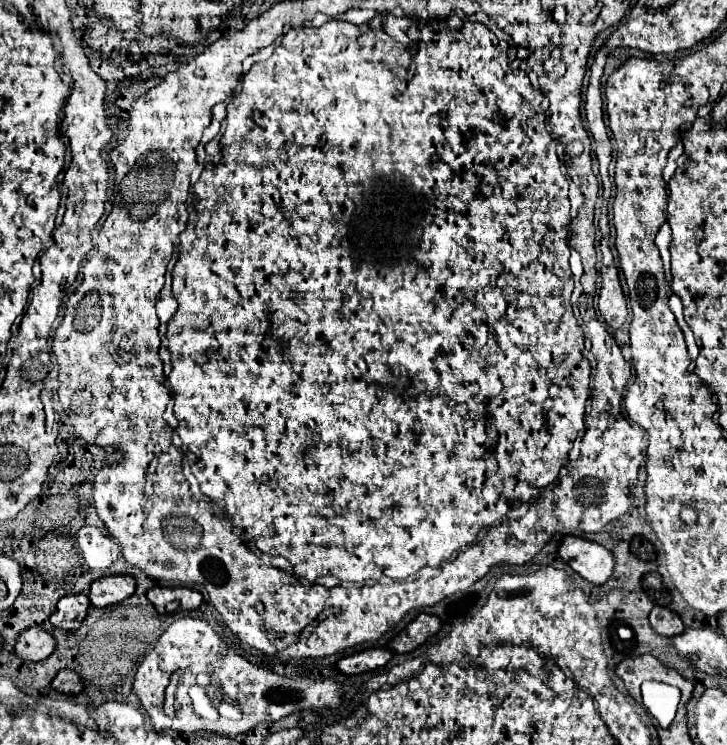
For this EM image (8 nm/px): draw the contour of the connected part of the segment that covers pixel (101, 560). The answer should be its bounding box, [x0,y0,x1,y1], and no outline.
[75,525,121,569]

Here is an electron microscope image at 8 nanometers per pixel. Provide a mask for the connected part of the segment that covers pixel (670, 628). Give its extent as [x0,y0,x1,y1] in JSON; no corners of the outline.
[649,607,685,637]

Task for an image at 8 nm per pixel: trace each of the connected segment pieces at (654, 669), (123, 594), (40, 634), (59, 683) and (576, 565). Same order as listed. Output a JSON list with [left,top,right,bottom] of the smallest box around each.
[[617,655,693,705],[89,575,135,607],[15,627,57,661],[51,669,83,695],[559,535,613,585]]

